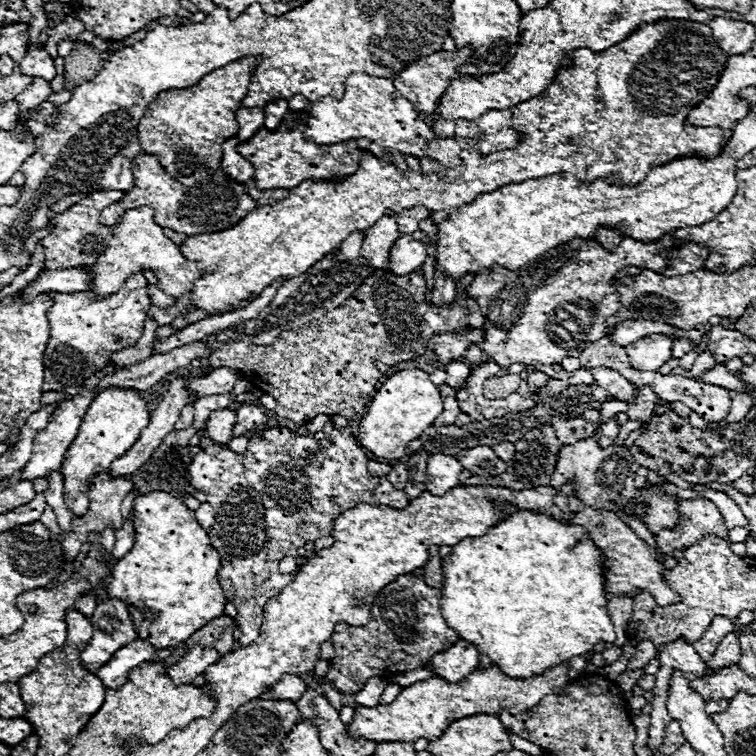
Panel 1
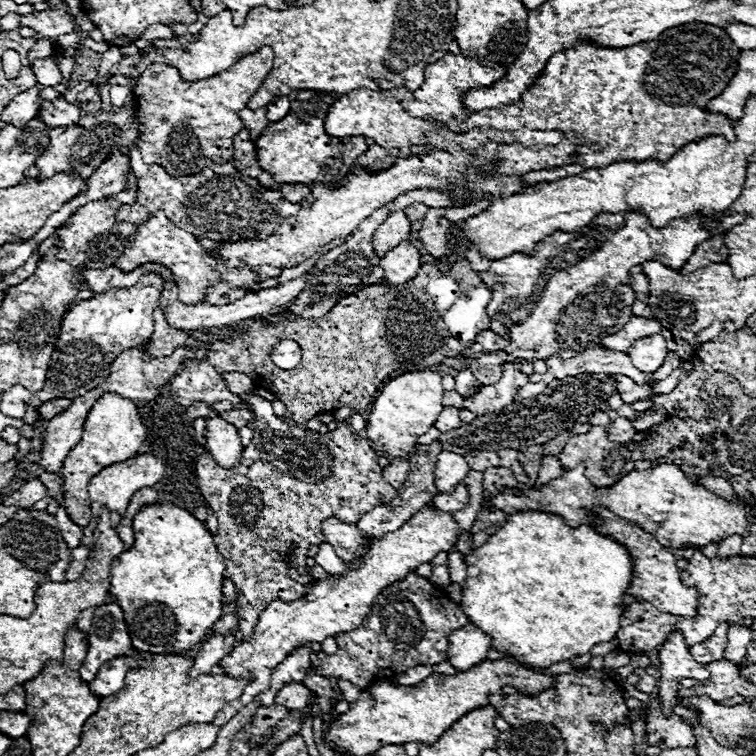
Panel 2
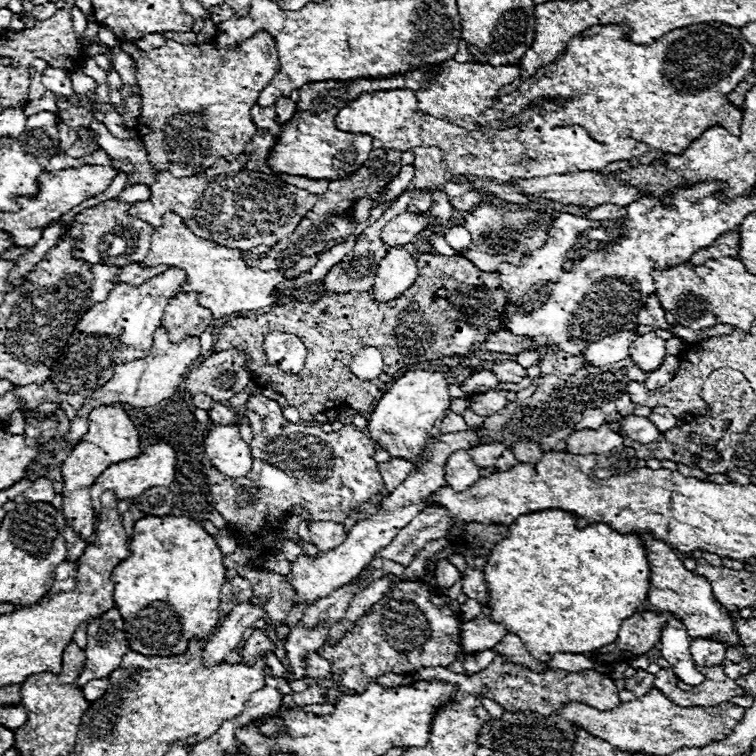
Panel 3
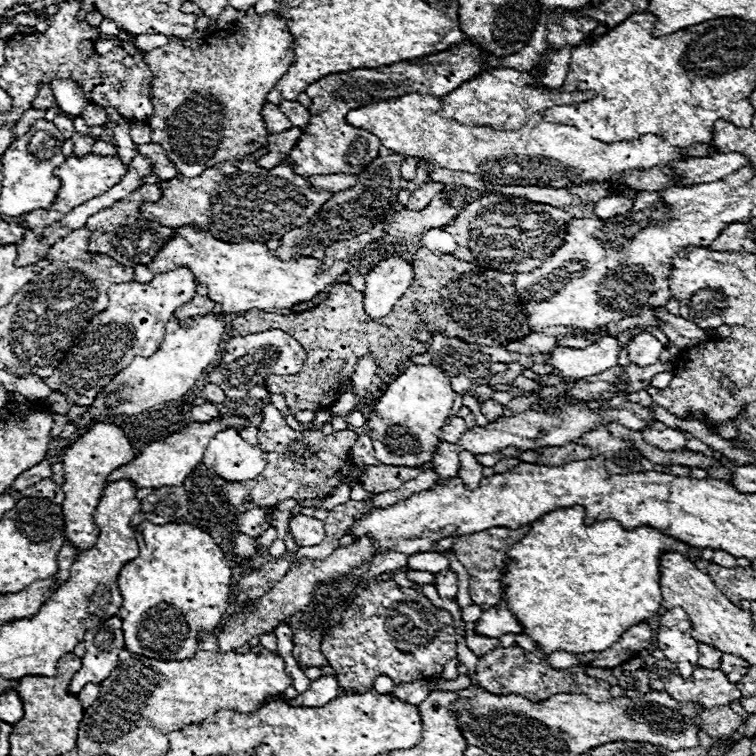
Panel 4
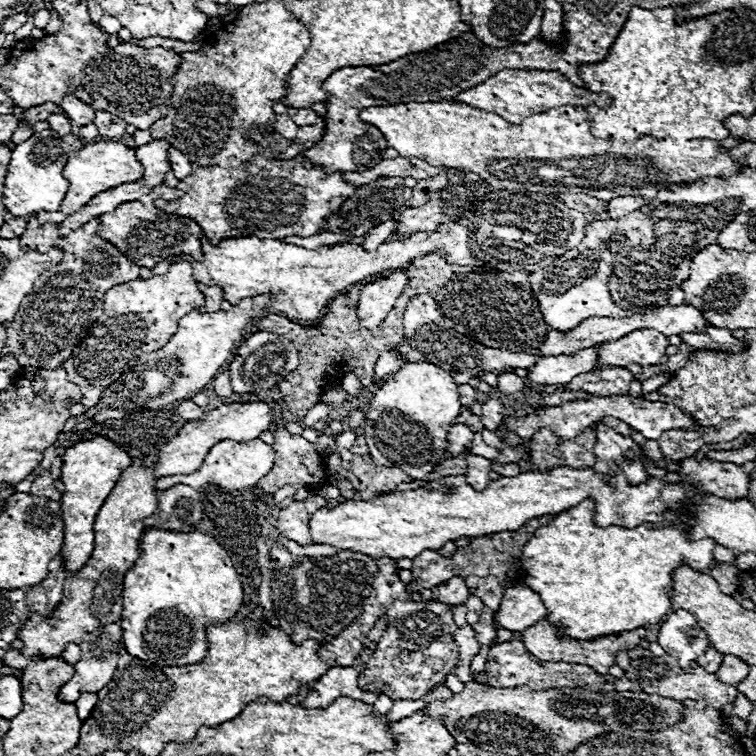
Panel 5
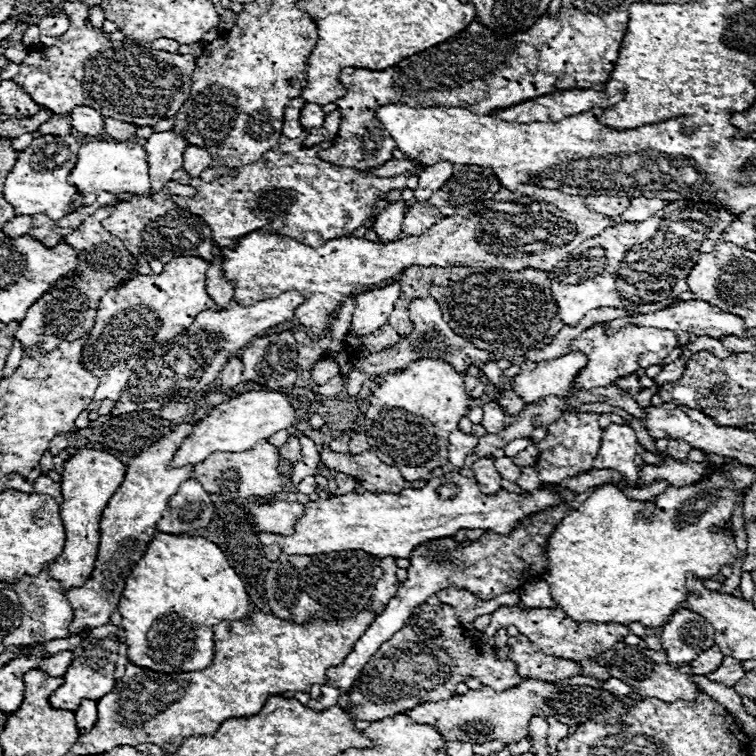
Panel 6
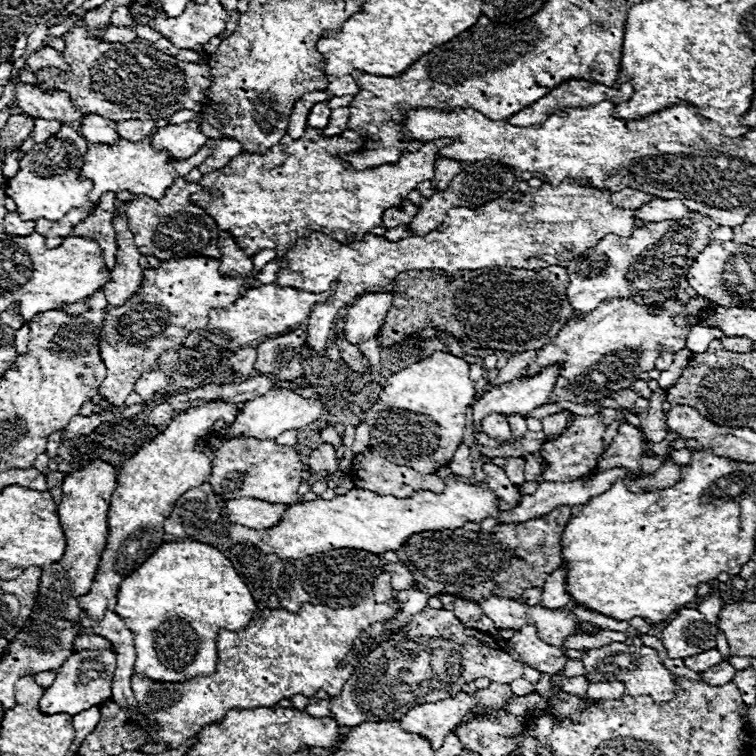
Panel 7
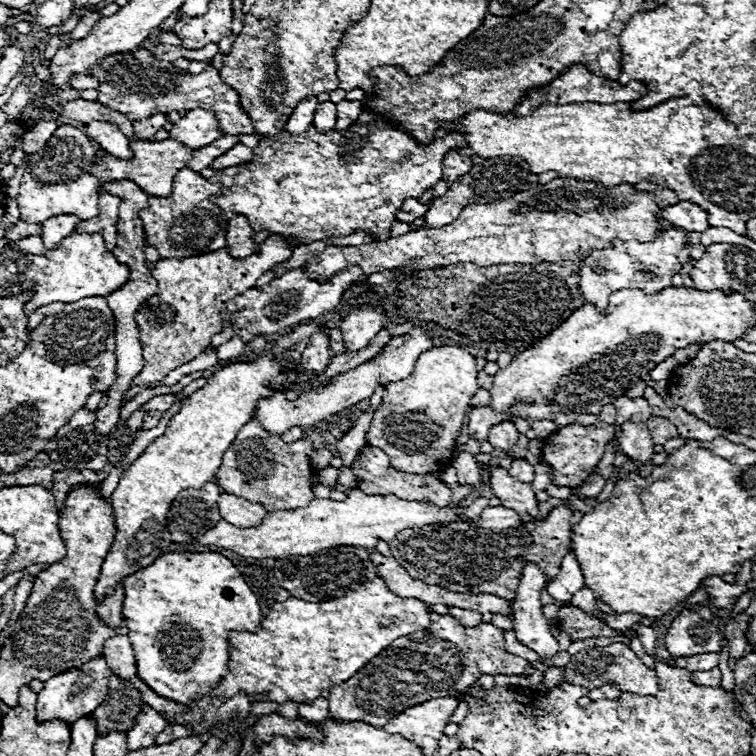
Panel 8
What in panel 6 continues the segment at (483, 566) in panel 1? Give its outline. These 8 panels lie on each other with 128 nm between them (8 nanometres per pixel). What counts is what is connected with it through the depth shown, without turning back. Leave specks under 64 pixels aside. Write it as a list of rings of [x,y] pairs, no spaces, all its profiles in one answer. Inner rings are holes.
[[[724,466],[724,470],[716,470],[708,480],[700,482],[700,484],[694,484],[694,486],[686,486],[686,488],[666,488],[662,494],[658,494],[654,498],[654,504],[656,504],[656,510],[652,514],[652,518],[646,518],[646,520],[634,520],[634,514],[640,512],[644,508],[644,502],[634,502],[634,500],[628,500],[620,488],[616,488],[614,484],[604,484],[602,488],[594,490],[582,504],[578,510],[570,510],[568,516],[556,526],[556,530],[552,532],[552,536],[546,540],[546,558],[548,558],[548,566],[544,568],[542,572],[542,580],[548,582],[550,586],[550,594],[552,594],[552,600],[558,604],[560,610],[564,610],[574,622],[592,622],[592,624],[632,624],[632,622],[640,622],[642,626],[650,626],[650,628],[656,628],[656,626],[662,626],[668,622],[668,618],[680,608],[680,602],[686,600],[686,574],[692,572],[694,576],[698,578],[710,578],[714,574],[720,572],[720,568],[728,562],[734,562],[734,558],[738,556],[738,548],[734,544],[734,538],[730,538],[728,534],[712,534],[710,532],[710,526],[712,524],[726,524],[732,516],[732,508],[734,508],[734,502],[736,502],[736,494],[738,492],[744,492],[750,482],[754,482],[754,472],[748,468],[748,470],[742,470],[742,468],[732,468],[732,466]]]

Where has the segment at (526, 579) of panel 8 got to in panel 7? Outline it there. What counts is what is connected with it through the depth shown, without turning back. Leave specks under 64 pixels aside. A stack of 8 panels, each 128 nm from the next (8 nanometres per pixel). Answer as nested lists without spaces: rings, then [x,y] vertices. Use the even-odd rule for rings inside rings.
[[[524,626],[522,630],[516,630],[514,638],[510,638],[508,648],[510,654],[520,658],[524,666],[536,668],[538,672],[546,672],[550,676],[560,674],[568,660],[562,650],[542,642],[534,626]]]

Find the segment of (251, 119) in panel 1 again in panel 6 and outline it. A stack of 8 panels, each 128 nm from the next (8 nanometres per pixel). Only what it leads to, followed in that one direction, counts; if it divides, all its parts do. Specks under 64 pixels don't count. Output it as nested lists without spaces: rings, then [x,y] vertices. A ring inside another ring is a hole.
[[[294,98],[294,100],[290,102],[290,106],[284,110],[282,134],[284,134],[286,138],[298,138],[298,136],[304,132],[302,124],[298,122],[298,110],[300,110],[302,106],[304,106],[304,100],[302,100],[302,98]]]

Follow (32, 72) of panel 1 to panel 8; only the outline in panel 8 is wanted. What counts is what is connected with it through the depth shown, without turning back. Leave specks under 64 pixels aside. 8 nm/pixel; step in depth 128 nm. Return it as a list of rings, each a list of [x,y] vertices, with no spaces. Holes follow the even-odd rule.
[[[92,120],[90,124],[86,124],[86,134],[94,142],[98,142],[106,152],[114,154],[116,158],[130,158],[132,156],[130,146],[128,146],[128,138],[112,122]]]

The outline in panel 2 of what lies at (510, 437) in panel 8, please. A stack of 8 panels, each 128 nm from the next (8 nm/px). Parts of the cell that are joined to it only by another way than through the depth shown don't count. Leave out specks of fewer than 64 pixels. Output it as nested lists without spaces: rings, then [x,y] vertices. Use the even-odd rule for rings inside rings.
[[[504,362],[504,372],[502,378],[496,386],[480,386],[476,394],[464,398],[464,408],[474,412],[476,416],[486,416],[492,412],[502,410],[504,406],[512,404],[516,398],[516,390],[528,382],[524,378],[528,378],[524,372],[520,372],[514,362]]]

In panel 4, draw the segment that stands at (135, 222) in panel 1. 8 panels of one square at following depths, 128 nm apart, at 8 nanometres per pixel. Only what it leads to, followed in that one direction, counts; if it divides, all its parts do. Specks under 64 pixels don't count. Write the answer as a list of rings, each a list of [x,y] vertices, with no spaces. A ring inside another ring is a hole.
[[[178,226],[178,232],[162,246],[162,250],[154,256],[154,260],[146,266],[154,270],[154,274],[162,270],[174,270],[178,266],[186,266],[198,284],[208,288],[208,298],[222,306],[222,314],[238,314],[248,310],[270,310],[270,308],[292,308],[298,302],[312,300],[318,292],[330,286],[336,276],[344,274],[348,266],[352,266],[358,258],[350,262],[334,262],[324,272],[318,272],[320,260],[310,256],[282,262],[278,260],[262,242],[242,242],[242,244],[228,244],[196,230],[194,226]]]

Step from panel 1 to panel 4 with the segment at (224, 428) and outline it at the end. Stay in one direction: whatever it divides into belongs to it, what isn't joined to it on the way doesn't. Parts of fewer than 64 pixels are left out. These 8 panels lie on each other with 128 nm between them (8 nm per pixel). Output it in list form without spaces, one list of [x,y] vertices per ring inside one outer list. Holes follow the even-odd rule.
[[[230,428],[216,434],[204,452],[204,464],[228,482],[244,482],[256,478],[264,466],[264,452],[240,438],[240,434]]]

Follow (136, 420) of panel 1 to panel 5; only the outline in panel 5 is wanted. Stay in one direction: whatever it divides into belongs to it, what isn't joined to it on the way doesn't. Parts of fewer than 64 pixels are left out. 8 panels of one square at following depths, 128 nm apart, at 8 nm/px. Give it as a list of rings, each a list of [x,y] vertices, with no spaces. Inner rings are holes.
[[[94,436],[90,440],[78,442],[72,448],[66,448],[66,454],[62,456],[64,466],[62,466],[62,482],[66,486],[66,492],[62,494],[62,518],[64,518],[64,564],[68,572],[76,572],[82,568],[92,550],[94,550],[94,518],[104,504],[106,496],[114,488],[116,480],[120,478],[122,470],[132,464],[132,458],[116,446],[110,438],[104,436]]]

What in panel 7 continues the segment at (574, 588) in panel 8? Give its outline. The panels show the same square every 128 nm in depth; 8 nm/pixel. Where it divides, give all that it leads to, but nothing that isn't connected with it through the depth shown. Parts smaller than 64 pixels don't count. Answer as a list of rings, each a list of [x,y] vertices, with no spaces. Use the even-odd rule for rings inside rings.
[[[560,566],[554,574],[550,574],[550,578],[546,578],[546,582],[542,586],[542,598],[540,598],[540,604],[544,608],[564,608],[564,606],[570,606],[570,596],[566,592],[564,574],[566,574],[566,568]]]

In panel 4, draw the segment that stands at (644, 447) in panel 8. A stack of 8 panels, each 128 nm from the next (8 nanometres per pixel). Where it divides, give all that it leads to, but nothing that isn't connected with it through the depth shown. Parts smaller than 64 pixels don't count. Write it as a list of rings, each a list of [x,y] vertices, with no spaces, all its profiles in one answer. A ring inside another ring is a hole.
[[[606,426],[582,434],[582,438],[578,438],[576,442],[592,448],[594,456],[604,456],[604,466],[608,474],[642,472],[642,466],[640,466],[642,454],[630,442],[614,438],[606,430]]]

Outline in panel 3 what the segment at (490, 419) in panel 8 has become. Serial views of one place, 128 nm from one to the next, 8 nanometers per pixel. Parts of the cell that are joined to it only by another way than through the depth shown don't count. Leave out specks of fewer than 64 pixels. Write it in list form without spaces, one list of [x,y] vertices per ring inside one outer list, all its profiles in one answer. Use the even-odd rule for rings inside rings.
[[[634,326],[632,330],[622,330],[616,332],[612,336],[604,336],[602,342],[594,342],[594,346],[588,346],[584,350],[584,358],[592,364],[592,366],[606,366],[606,364],[614,364],[620,360],[626,360],[628,348],[630,344],[638,338],[638,326]]]

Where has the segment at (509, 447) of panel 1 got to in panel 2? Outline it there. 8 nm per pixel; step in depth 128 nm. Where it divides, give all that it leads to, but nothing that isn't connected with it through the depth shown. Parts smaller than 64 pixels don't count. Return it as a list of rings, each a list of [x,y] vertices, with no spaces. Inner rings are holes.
[[[502,448],[496,454],[500,456],[500,466],[510,468],[514,472],[514,476],[516,476],[518,482],[522,482],[522,484],[528,482],[528,476],[524,474],[524,470],[522,470],[522,466],[518,462],[518,450],[514,450],[514,448]]]

